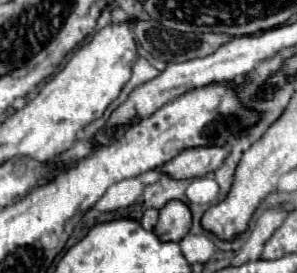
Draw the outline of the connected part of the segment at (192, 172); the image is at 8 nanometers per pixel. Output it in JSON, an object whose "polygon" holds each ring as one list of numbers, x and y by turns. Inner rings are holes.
{"polygon":[[202,147,202,149,184,149,178,157,162,165,158,171,166,173,172,179,192,179,204,177,206,173,218,169,228,151,224,147]]}

